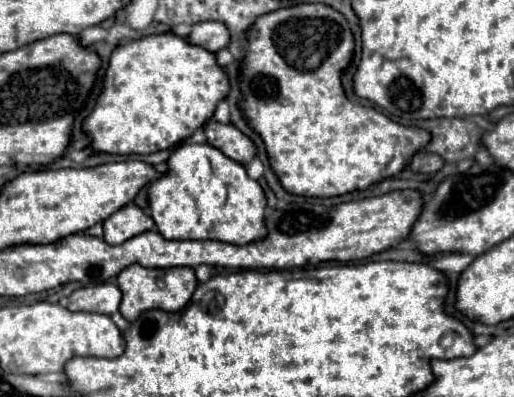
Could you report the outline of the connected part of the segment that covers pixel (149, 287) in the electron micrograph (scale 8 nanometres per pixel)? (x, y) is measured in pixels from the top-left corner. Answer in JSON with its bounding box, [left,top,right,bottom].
[117,265,197,321]

